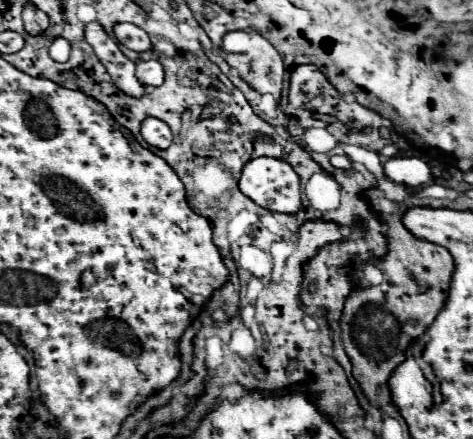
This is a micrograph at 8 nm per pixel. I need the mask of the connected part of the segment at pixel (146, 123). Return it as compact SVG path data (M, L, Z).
M146 117L142 121L140 133L148 145L158 147L158 149L166 149L173 141L173 133L168 125L154 117Z

